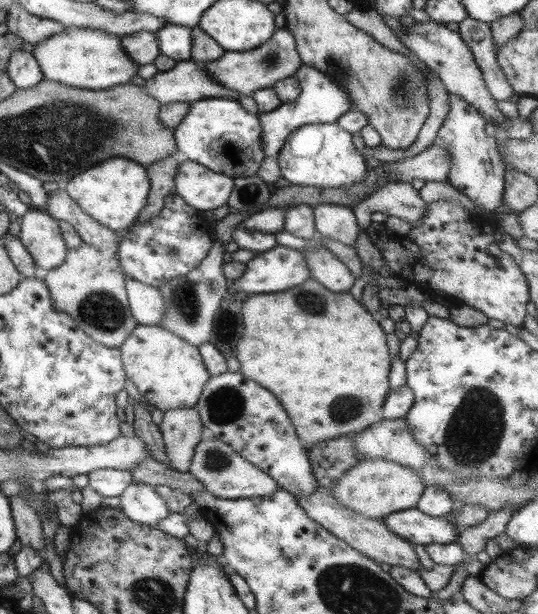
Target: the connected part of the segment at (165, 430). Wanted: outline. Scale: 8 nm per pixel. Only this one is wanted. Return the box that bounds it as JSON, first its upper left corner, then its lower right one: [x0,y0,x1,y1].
[158,408,202,473]

